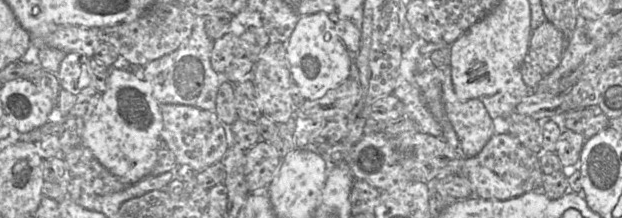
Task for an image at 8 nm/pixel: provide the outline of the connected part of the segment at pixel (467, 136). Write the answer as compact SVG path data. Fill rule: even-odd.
M449 65L437 68L443 69L443 106L459 139L459 150L465 157L474 157L496 134L495 120L490 118L481 99L460 100L457 97Z

